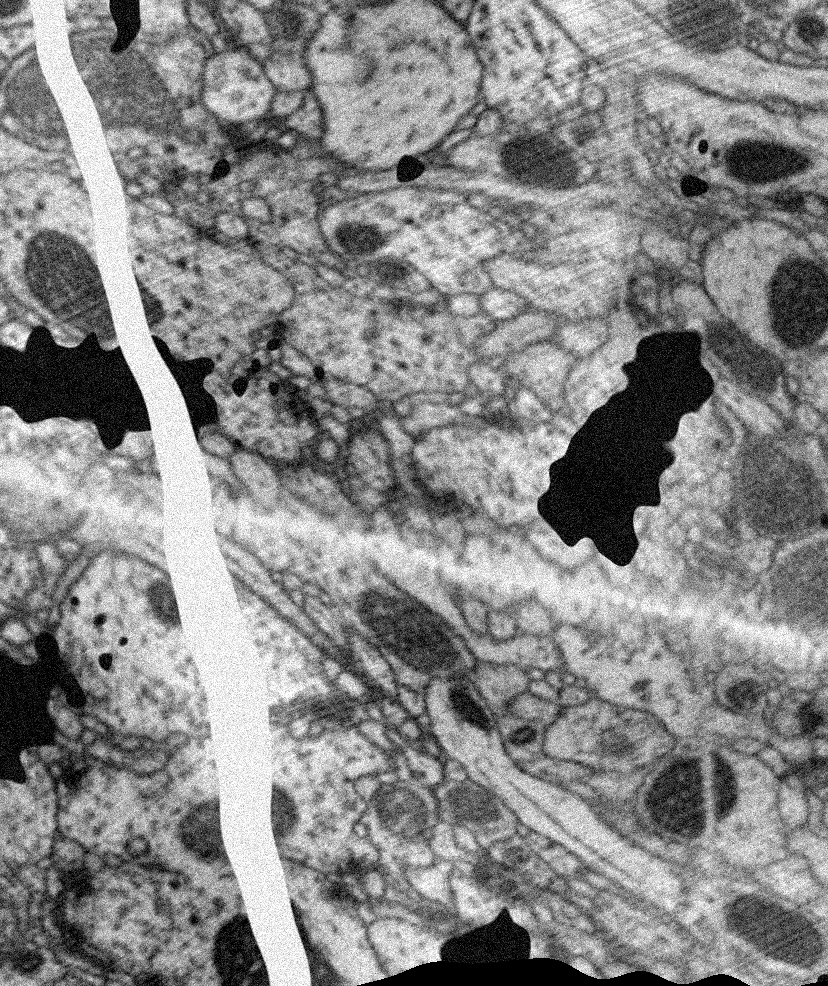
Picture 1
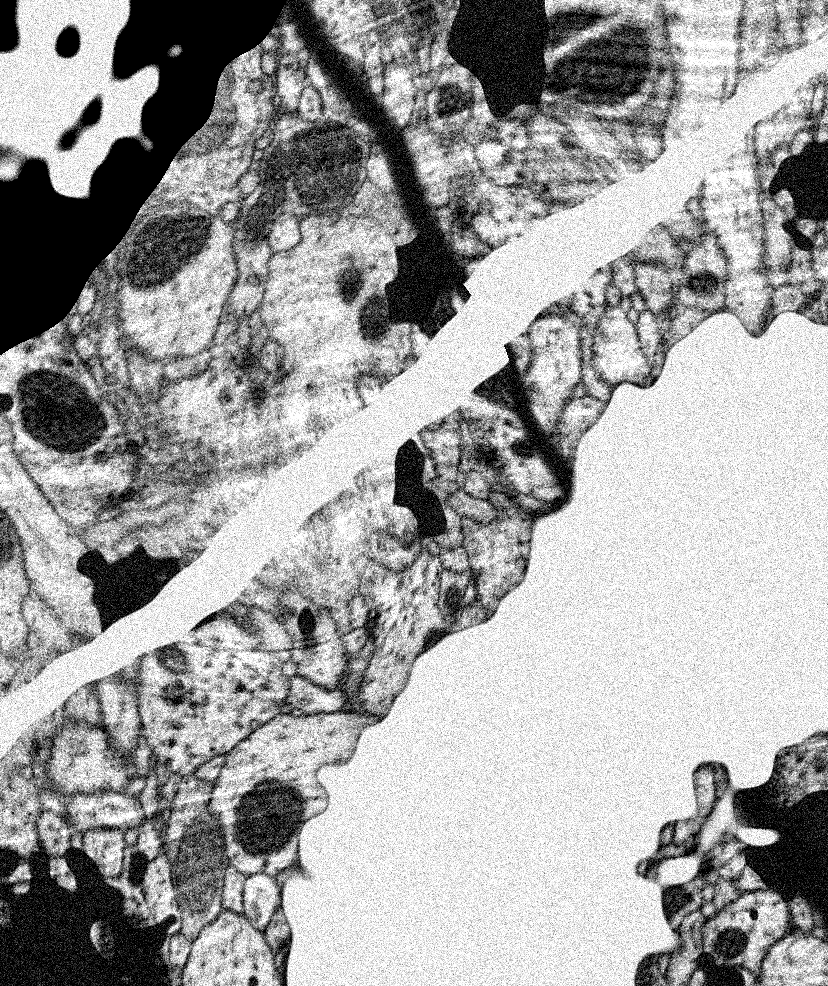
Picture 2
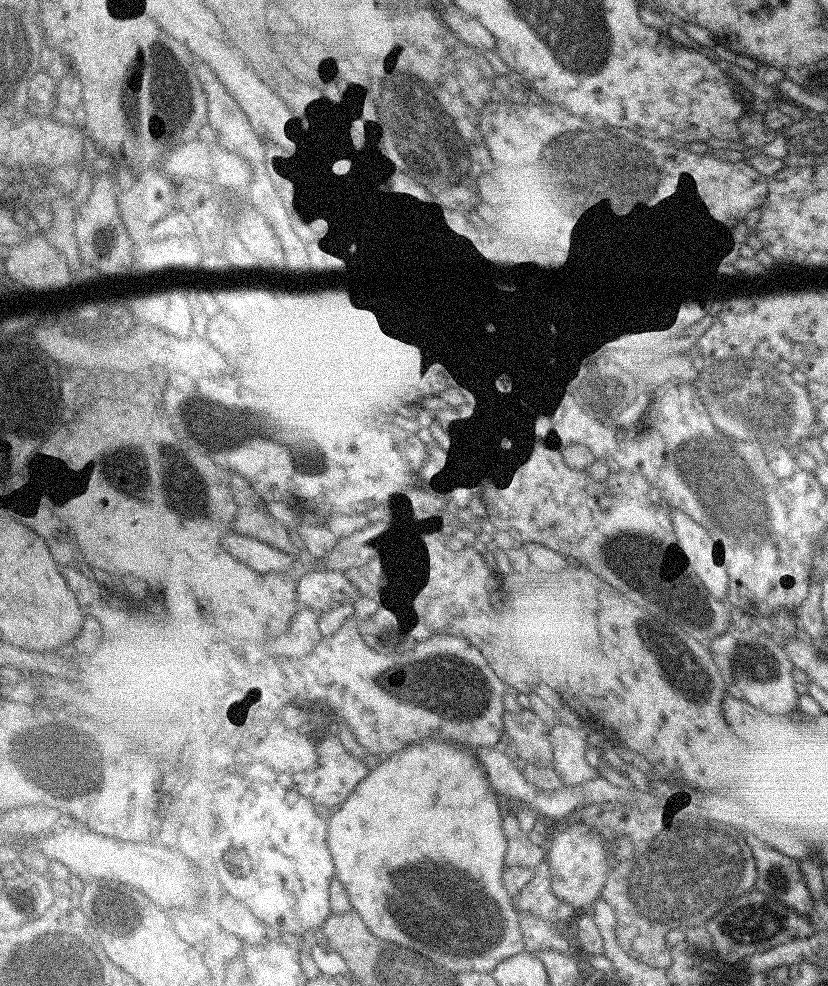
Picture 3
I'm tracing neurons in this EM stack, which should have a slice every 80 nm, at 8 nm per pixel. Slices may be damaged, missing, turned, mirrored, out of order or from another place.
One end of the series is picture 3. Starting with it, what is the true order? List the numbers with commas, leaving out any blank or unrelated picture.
3, 2, 1

